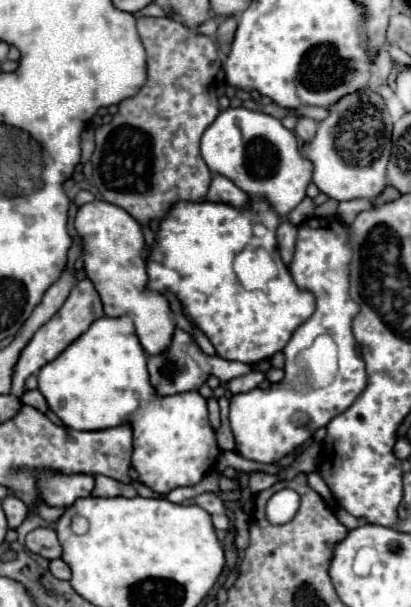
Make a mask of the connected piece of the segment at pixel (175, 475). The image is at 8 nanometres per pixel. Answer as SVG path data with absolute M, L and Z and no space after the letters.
M100 317L88 331L84 331L64 353L54 361L46 363L38 373L38 389L46 397L50 409L64 421L66 427L78 431L100 431L116 425L130 423L133 429L133 452L131 464L138 471L140 483L156 493L168 493L176 487L196 485L214 467L220 449L216 435L208 423L206 399L198 391L178 393L170 397L156 395L148 379L146 353L136 337L134 323L130 317Z

